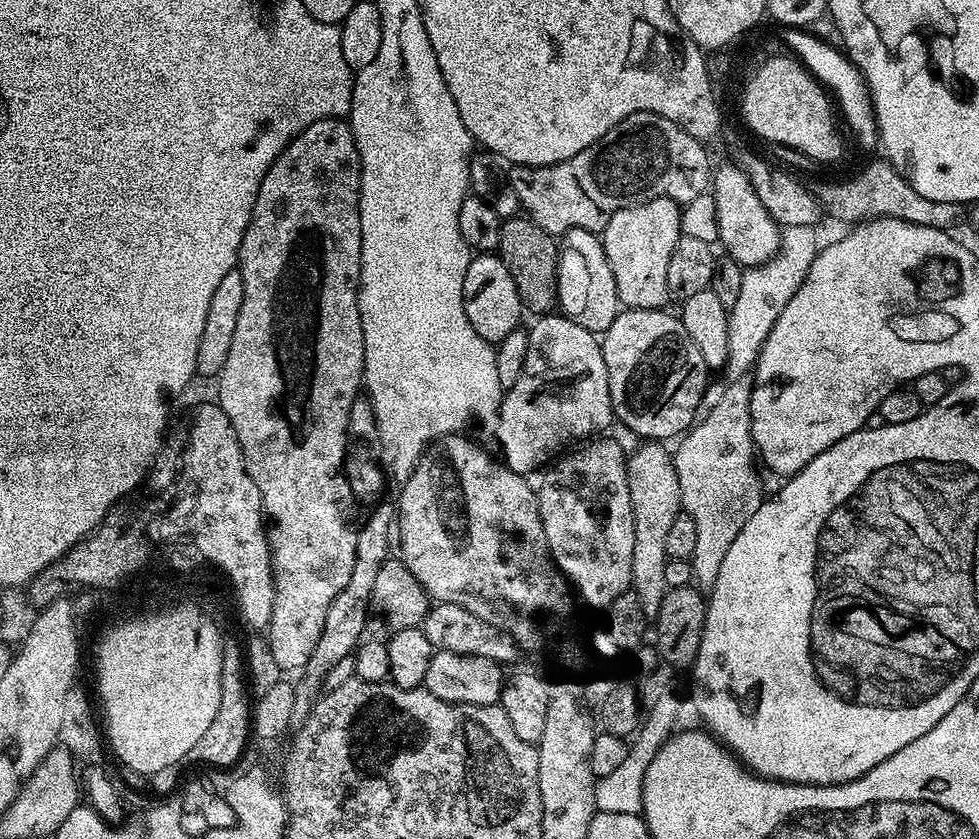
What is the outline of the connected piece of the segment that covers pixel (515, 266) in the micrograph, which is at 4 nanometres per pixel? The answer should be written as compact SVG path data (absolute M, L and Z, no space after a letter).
M507 217L500 225L499 246L497 251L518 289L521 307L527 313L528 311L534 313L534 316L551 313L558 302L556 266L559 263L559 245L555 237L549 235L544 228L538 227L537 224L528 217Z

